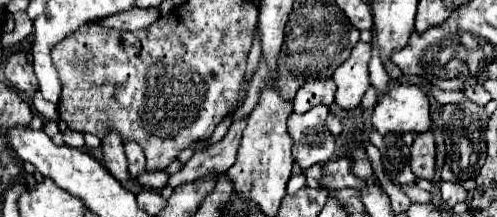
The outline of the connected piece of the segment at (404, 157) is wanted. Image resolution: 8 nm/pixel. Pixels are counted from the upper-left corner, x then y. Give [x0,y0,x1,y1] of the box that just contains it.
[368,128,416,188]

